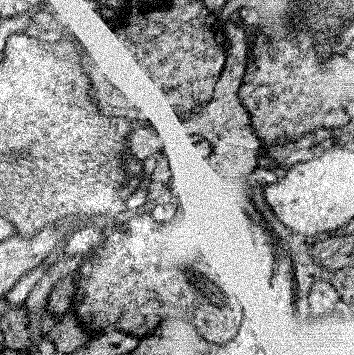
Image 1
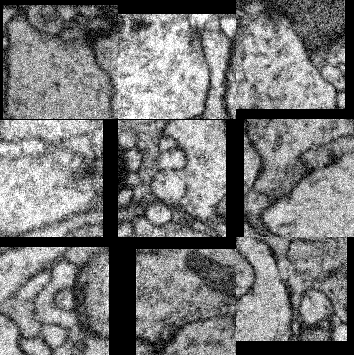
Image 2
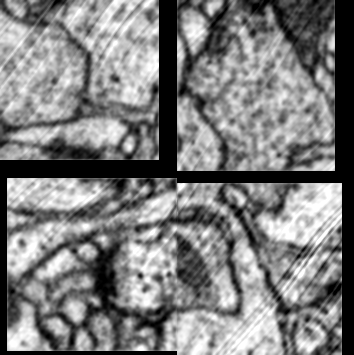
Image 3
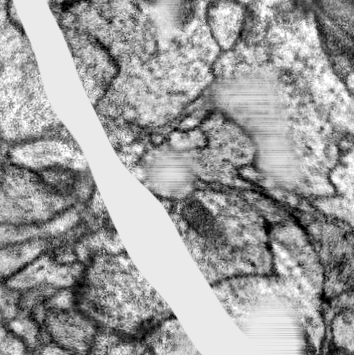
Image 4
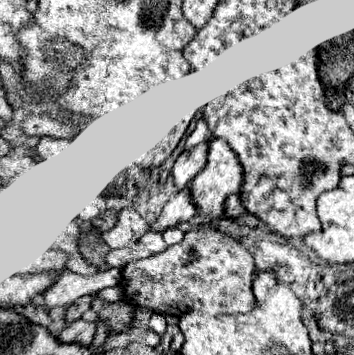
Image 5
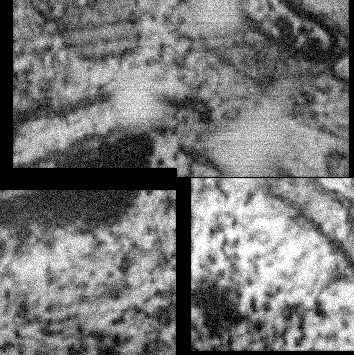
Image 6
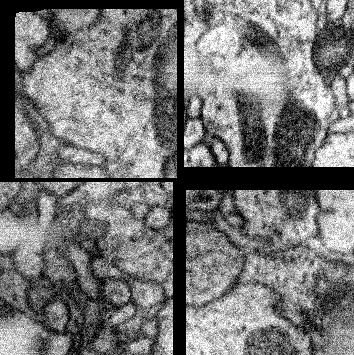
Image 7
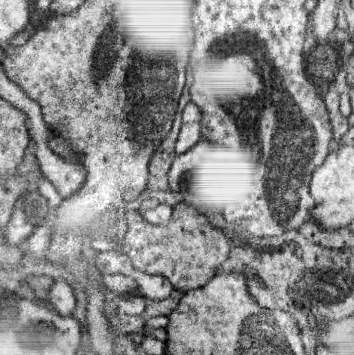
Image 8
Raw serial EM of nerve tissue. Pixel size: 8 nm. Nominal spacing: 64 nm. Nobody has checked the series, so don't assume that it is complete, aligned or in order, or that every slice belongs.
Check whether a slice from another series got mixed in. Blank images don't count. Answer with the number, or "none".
6

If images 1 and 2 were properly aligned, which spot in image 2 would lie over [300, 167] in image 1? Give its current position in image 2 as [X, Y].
[299, 184]

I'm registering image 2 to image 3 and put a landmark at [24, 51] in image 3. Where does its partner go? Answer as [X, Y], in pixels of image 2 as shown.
[49, 66]

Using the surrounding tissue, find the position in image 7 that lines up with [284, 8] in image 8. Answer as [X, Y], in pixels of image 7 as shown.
[292, 2]

